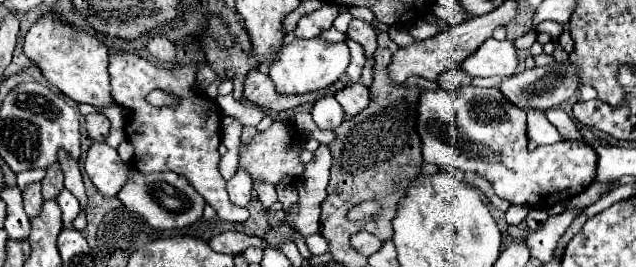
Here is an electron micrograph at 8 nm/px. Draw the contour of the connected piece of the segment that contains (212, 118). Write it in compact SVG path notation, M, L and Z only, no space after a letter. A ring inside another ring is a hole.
M111 53L109 55L109 77L111 77L111 97L115 103L129 111L129 119L125 125L125 139L133 145L135 155L131 163L141 173L157 173L157 171L173 171L183 177L201 193L201 197L213 205L219 219L231 223L245 223L249 219L249 211L245 207L231 205L225 179L221 177L217 165L221 155L217 147L223 137L221 127L221 109L219 105L207 97L195 83L197 79L197 63L195 65L175 65L163 67L155 65L149 59L143 59L135 53ZM151 91L165 91L177 97L177 103L155 107L147 103L147 95Z

